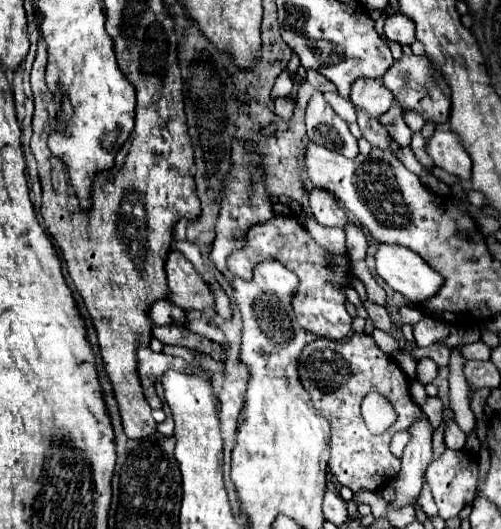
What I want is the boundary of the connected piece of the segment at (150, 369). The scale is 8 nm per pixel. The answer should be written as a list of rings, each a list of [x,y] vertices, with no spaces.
[[[139,347],[137,363],[139,363],[139,377],[145,389],[145,399],[153,409],[159,409],[161,401],[155,393],[155,383],[163,377],[163,373],[167,373],[167,369],[187,369],[187,361],[169,357],[165,353],[153,353],[149,347]]]

